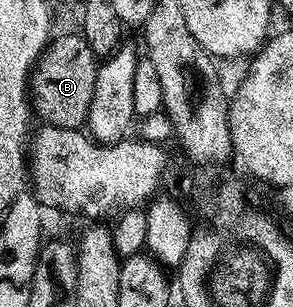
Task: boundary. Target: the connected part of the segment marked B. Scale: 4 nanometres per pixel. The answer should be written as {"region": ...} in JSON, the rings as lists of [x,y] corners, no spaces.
{"region":[[[79,31],[68,33],[51,42],[38,63],[30,81],[30,93],[34,98],[34,109],[45,118],[47,124],[63,129],[85,128],[90,101],[94,99],[94,85],[100,70],[96,52]]]}

